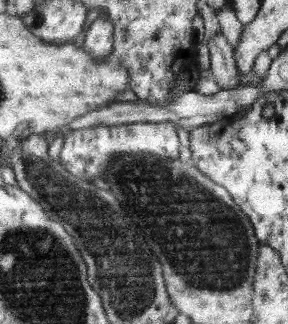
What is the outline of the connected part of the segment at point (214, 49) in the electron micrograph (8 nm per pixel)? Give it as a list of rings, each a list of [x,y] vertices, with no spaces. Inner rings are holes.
[[[219,31],[207,41],[211,53],[213,78],[222,86],[222,90],[238,89],[240,84],[239,68],[235,62],[235,50],[229,39]]]

